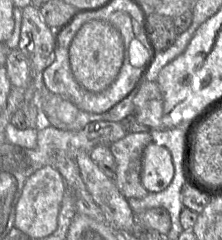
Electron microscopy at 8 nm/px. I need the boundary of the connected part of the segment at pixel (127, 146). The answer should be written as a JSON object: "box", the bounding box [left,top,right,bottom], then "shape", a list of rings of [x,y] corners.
{"box":[110,132,152,199],"shape":[[[149,132],[127,133],[126,136],[110,145],[110,151],[116,161],[115,184],[126,199],[142,199],[149,192],[141,183],[141,160],[146,146],[152,142]]]}

